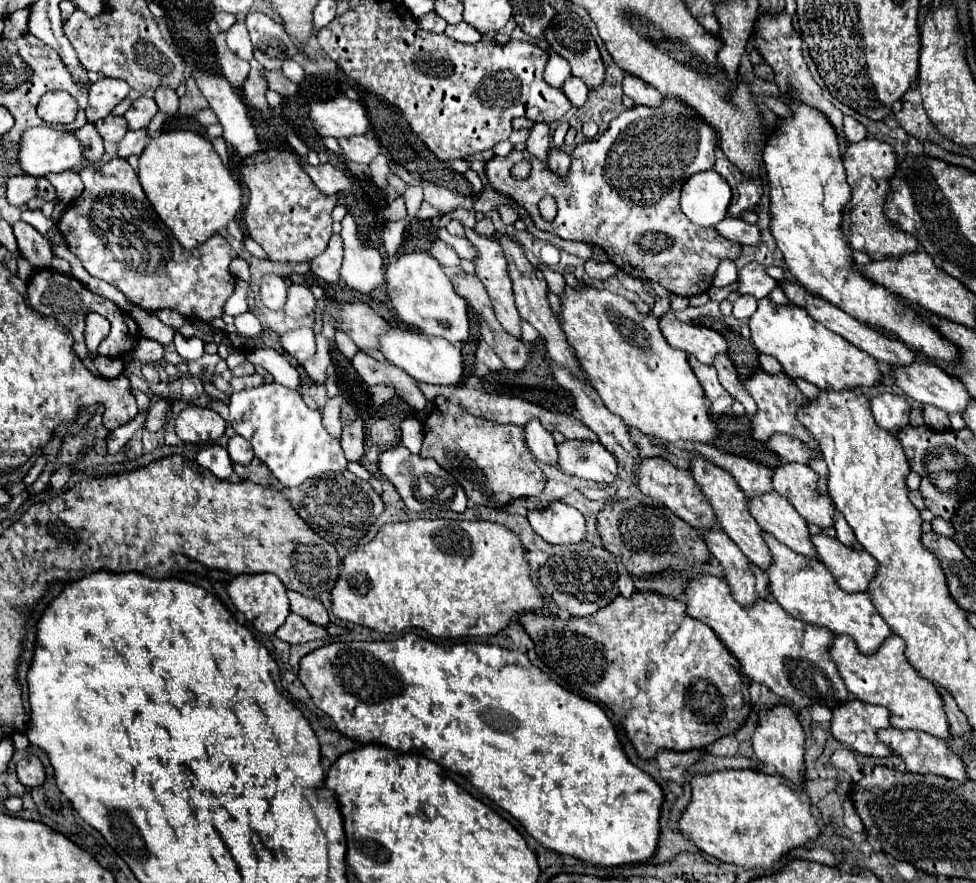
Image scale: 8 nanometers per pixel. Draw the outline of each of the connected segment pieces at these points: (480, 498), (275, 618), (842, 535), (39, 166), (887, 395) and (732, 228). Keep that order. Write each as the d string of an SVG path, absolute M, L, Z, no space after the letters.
M453 402L435 406L425 420L421 458L433 458L457 478L477 506L503 506L521 496L537 496L545 486L541 468L531 460L525 432L513 424L497 424L465 412Z
M243 574L243 576L237 576L235 580L231 580L227 584L227 592L229 592L235 608L239 612L243 612L243 616L247 618L247 622L255 630L259 630L263 634L275 634L277 628L289 616L287 588L283 586L283 582L275 574Z
M837 512L835 514L835 518L833 518L833 528L835 528L835 536L837 536L837 540L839 542L843 542L845 546L849 546L849 548L855 548L855 550L861 550L861 544L857 542L857 538L855 538L855 534L853 534L853 530L849 528L849 524L847 524L847 520L841 516L841 512Z
M35 126L27 128L19 142L19 166L25 174L35 178L47 176L49 172L63 172L69 168L79 166L81 162L81 142L71 132L59 132L49 126Z
M883 392L871 400L871 410L875 416L875 422L891 432L901 430L909 424L909 404L903 396L893 392Z
M725 218L721 220L721 224L713 226L723 238L727 240L733 240L737 244L759 244L761 242L761 232L757 226L753 224L747 224L739 218Z

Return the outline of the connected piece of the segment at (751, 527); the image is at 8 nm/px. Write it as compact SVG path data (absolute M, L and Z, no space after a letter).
M697 456L697 460L691 460L691 466L689 466L689 472L693 474L697 486L701 488L703 496L707 496L707 502L711 504L713 512L715 512L715 518L719 520L723 532L739 546L739 550L751 560L755 562L759 568L767 570L769 566L769 548L765 546L763 538L761 538L761 526L755 522L755 518L749 514L747 510L747 496L745 492L737 486L737 482L733 480L733 476L729 476L729 472L725 472L723 468L717 468L713 466L713 462L705 460L703 456Z

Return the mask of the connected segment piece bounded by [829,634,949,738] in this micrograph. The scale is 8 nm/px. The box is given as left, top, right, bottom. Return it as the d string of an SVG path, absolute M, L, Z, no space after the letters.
M837 634L829 646L829 654L839 668L845 688L861 702L885 706L889 710L891 726L901 730L923 730L937 738L949 736L949 724L941 696L935 686L919 676L919 672L915 672L915 668L909 664L905 658L905 642L899 636L889 636L889 640L885 640L885 644L881 644L873 656L865 656L857 650L857 644L849 636Z

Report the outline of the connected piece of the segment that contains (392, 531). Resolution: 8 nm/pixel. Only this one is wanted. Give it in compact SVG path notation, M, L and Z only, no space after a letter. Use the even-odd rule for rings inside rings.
M409 520L409 522L399 522L399 524L385 524L380 531L369 544L365 544L357 552L347 554L343 560L341 576L331 592L333 594L333 614L341 620L363 624L367 628L373 628L373 630L379 630L385 634L401 632L405 628L423 628L427 634L437 636L437 638L475 638L475 636L487 638L487 636L495 636L503 628L507 628L515 616L521 616L521 612L525 614L525 612L543 608L543 596L541 596L539 588L533 584L531 574L529 574L529 564L525 560L523 542L513 530L509 530L503 524L487 522L487 520L475 520L475 522L469 522L469 520ZM389 536L395 538L393 546L383 544L383 540L392 540Z

